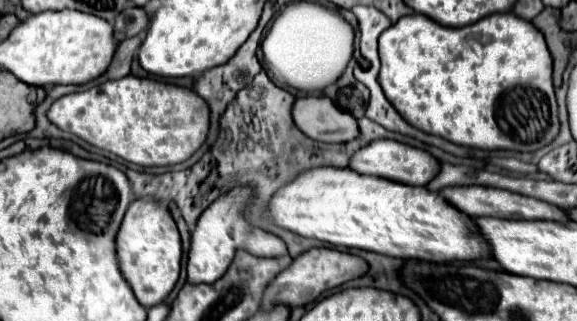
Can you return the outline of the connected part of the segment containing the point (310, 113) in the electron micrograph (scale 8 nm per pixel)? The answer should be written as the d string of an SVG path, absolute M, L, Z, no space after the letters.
M303 97L293 105L293 121L311 139L323 143L347 143L359 137L357 119L339 111L329 97Z

